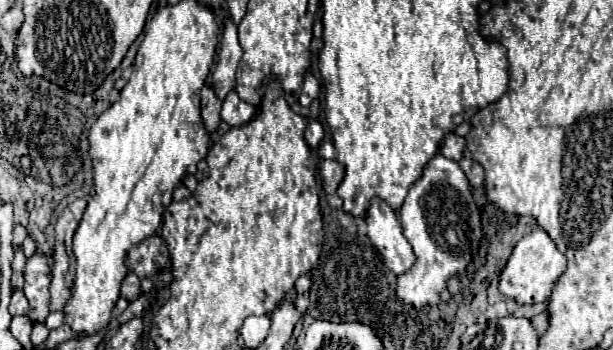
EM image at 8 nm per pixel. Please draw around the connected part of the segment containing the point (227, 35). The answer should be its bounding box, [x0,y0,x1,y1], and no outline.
[212,19,242,99]

